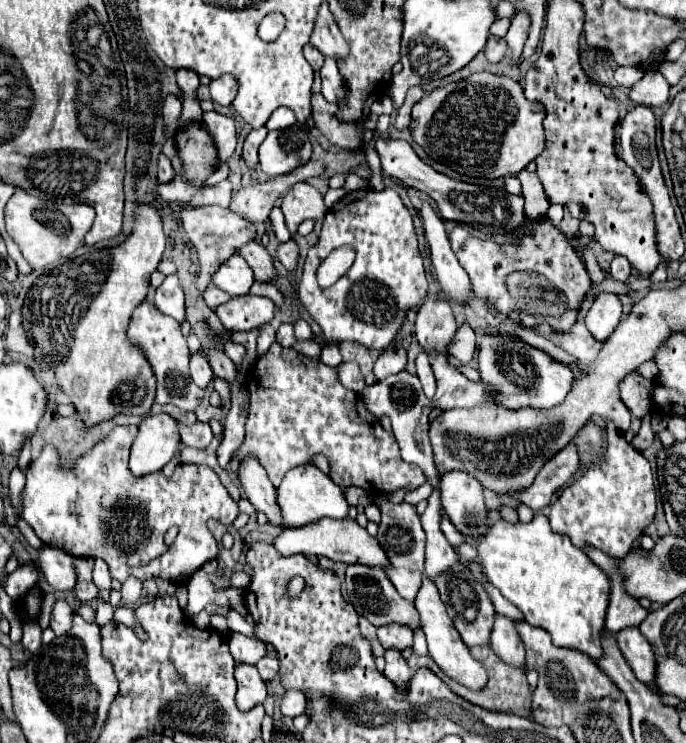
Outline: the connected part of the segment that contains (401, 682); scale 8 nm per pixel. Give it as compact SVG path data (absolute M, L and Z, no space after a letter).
M386 650L384 658L386 658L384 676L388 680L392 680L396 686L406 686L408 680L412 678L412 670L408 668L402 652L400 650Z

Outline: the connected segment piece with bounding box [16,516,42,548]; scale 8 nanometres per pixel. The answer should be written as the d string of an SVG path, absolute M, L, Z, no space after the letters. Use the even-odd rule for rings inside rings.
M16 516L16 528L18 528L18 532L24 536L24 540L26 540L32 548L40 548L40 546L42 546L42 540L40 540L40 538L34 534L34 530L32 530L22 518L18 518L18 516Z

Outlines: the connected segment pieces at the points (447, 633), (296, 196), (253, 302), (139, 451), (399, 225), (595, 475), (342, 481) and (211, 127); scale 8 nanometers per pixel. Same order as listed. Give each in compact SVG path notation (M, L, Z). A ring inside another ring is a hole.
M424 576L424 580L422 580L420 592L418 592L414 604L416 604L416 610L418 610L418 614L420 614L422 630L424 630L424 634L426 634L428 652L430 652L432 660L434 660L446 674L450 674L452 678L456 678L456 680L462 682L464 686L474 688L474 690L482 688L482 686L486 684L486 680L488 680L486 670L482 668L482 664L480 664L478 660L474 660L474 658L470 656L468 646L462 642L462 638L460 638L460 634L456 632L456 628L454 628L450 616L446 614L446 606L444 606L444 602L440 600L438 588L436 588L434 582L428 580L426 576Z
M306 182L294 184L288 190L288 194L282 198L280 208L286 216L286 224L290 232L296 232L300 222L310 220L310 218L322 218L326 214L322 194Z
M238 296L216 308L216 316L230 332L244 332L272 322L274 302L264 296Z
M168 414L146 416L138 426L140 432L132 444L130 470L134 476L158 472L174 460L182 446L178 422Z
M372 188L348 192L336 206L332 206L328 210L328 214L324 216L324 222L322 222L320 238L306 256L306 262L302 268L302 280L298 286L300 304L308 310L310 318L322 328L322 334L326 340L356 342L370 350L378 350L378 352L382 352L382 350L386 350L386 346L390 346L390 342L396 338L398 330L402 328L408 310L420 306L422 300L426 298L426 292L428 292L428 284L426 284L426 276L424 276L424 264L418 254L412 216L408 214L406 206L402 204L398 192L390 190L390 188L386 188L382 192L376 192ZM344 244L354 246L354 250L356 250L354 264L336 284L332 284L326 290L320 290L316 284L318 266L324 262L324 258L332 250L340 248Z
M610 420L606 422L606 430L608 450L604 460L564 488L560 498L552 504L550 524L556 532L570 536L578 548L592 544L612 558L622 558L654 518L654 476L650 462L624 440Z
M278 342L272 344L266 356L258 358L252 372L246 376L246 388L250 392L250 410L246 418L246 440L232 456L232 470L238 472L238 462L246 454L258 456L260 464L266 468L268 478L274 486L280 486L280 480L290 468L310 462L316 454L324 454L330 462L330 478L340 486L360 486L374 494L392 494L398 488L418 488L426 482L422 470L414 464L402 460L398 444L390 432L386 432L378 418L368 410L358 408L360 396L338 382L336 368L330 368L322 362L316 362L294 348L284 348Z
M206 112L204 124L216 142L220 160L226 162L232 156L232 148L237 145L237 133L232 126L232 118L222 116L218 112Z

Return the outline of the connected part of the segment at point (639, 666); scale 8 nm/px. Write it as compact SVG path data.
M628 626L616 634L616 640L636 678L654 686L654 652L640 630L636 626Z

